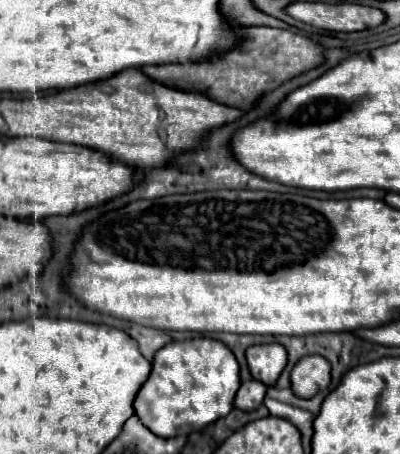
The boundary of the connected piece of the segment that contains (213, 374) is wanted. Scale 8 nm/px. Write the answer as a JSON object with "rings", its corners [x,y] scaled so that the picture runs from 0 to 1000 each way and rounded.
{"rings":[[[518,742],[438,751],[393,773],[383,817],[343,866],[333,896],[353,932],[388,958],[468,958],[563,919],[583,901],[598,848],[598,800],[563,756]]]}

